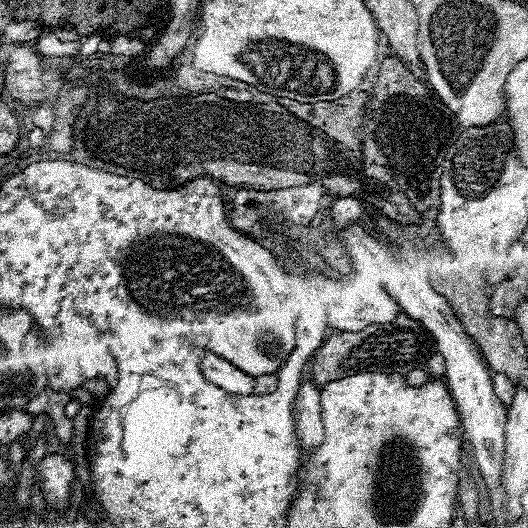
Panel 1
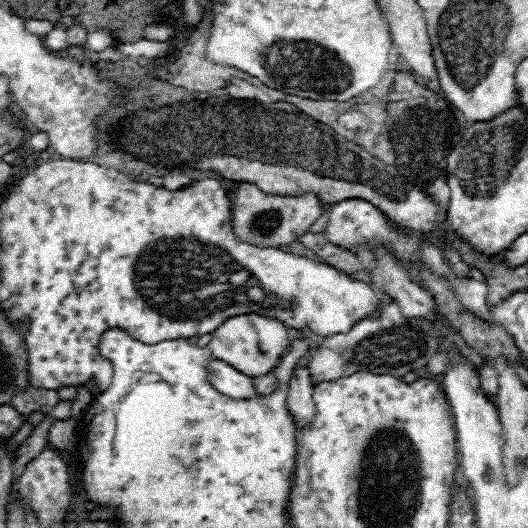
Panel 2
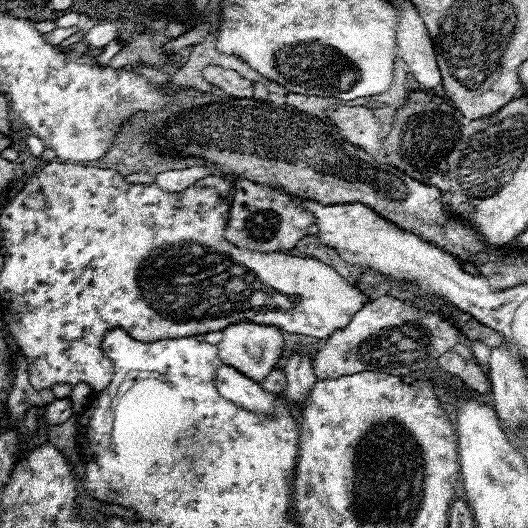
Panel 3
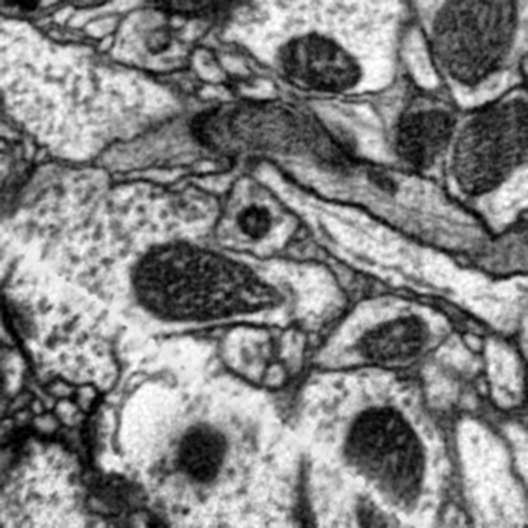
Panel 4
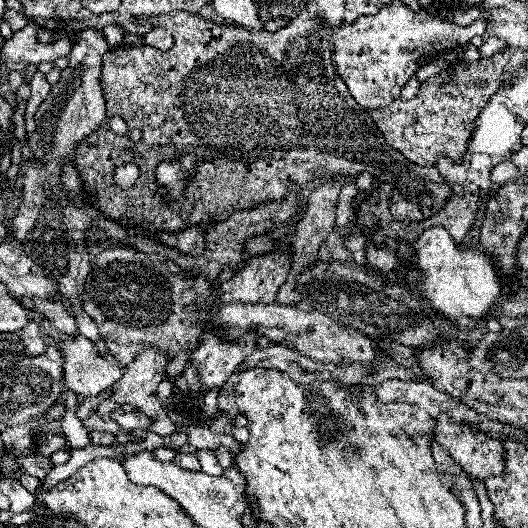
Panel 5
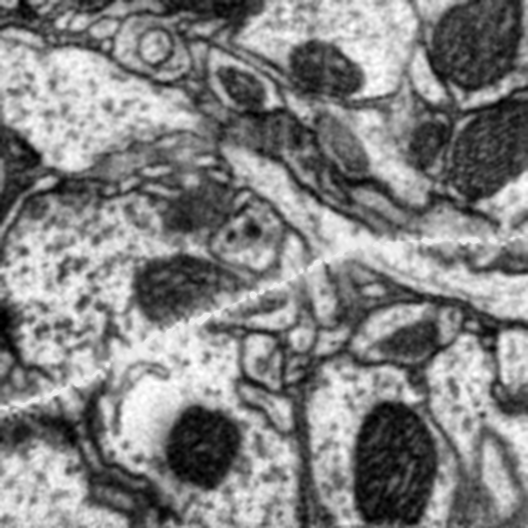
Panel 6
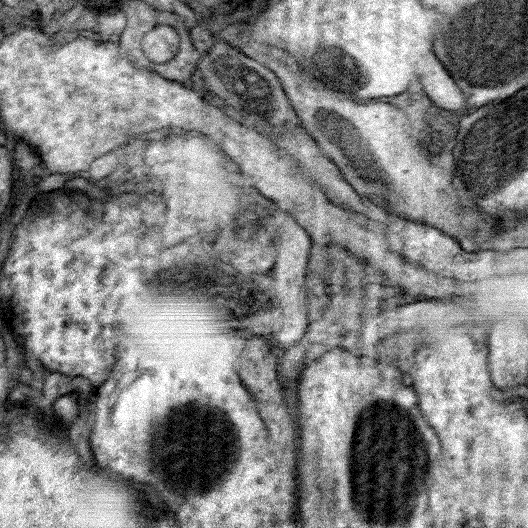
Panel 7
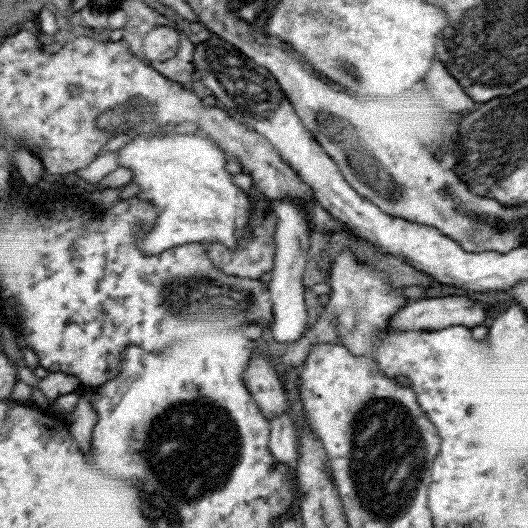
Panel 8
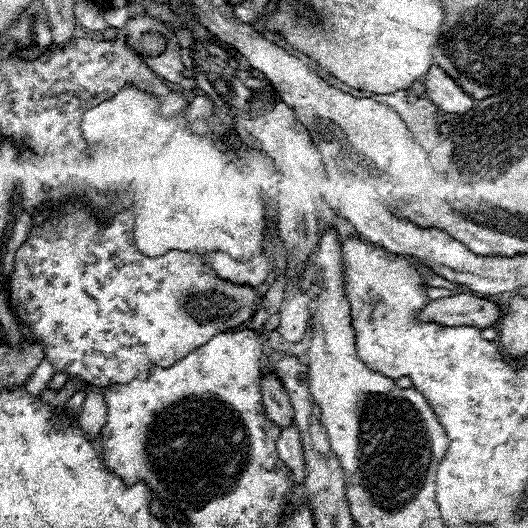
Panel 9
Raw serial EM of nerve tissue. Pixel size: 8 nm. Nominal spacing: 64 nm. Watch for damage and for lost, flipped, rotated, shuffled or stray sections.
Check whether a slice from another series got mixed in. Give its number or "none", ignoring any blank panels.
5

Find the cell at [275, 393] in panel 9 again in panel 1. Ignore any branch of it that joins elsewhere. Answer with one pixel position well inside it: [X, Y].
[258, 339]

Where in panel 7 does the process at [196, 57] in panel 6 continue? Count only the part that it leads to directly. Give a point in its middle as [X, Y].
[203, 39]

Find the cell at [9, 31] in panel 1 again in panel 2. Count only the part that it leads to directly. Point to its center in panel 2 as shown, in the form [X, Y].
[40, 28]

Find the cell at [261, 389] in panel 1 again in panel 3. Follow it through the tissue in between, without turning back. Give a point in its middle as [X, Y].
[276, 382]

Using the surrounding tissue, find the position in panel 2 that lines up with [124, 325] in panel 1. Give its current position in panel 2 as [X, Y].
[130, 321]

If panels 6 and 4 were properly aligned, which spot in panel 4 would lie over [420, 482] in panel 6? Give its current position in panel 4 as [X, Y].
[406, 481]

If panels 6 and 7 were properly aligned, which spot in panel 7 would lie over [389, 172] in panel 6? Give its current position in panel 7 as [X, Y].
[396, 170]

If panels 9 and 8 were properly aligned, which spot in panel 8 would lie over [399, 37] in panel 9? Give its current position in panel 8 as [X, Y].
[406, 38]

